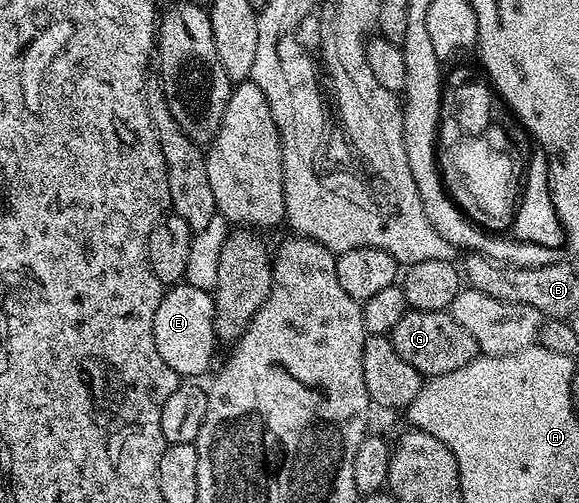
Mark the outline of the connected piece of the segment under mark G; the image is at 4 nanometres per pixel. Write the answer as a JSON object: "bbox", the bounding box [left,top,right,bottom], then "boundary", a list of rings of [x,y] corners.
{"bbox":[388,311,480,379],"boundary":[[[408,311],[388,336],[396,355],[400,355],[404,363],[416,367],[416,371],[426,379],[448,375],[448,371],[456,371],[480,355],[476,339],[472,339],[456,319],[452,319],[449,311]]]}

